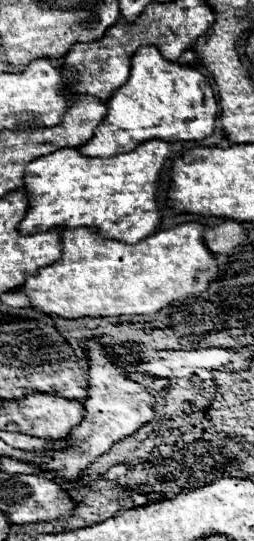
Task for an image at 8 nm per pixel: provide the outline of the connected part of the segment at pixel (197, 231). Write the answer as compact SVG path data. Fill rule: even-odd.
M199 222L177 224L169 230L159 230L153 236L137 242L123 244L119 240L109 240L97 234L97 228L69 228L63 232L63 256L51 266L45 266L37 276L27 276L25 284L19 288L31 298L31 306L61 318L81 318L81 316L121 316L121 314L155 314L167 302L201 294L217 278L219 266L215 254L207 248L203 240L205 226Z

